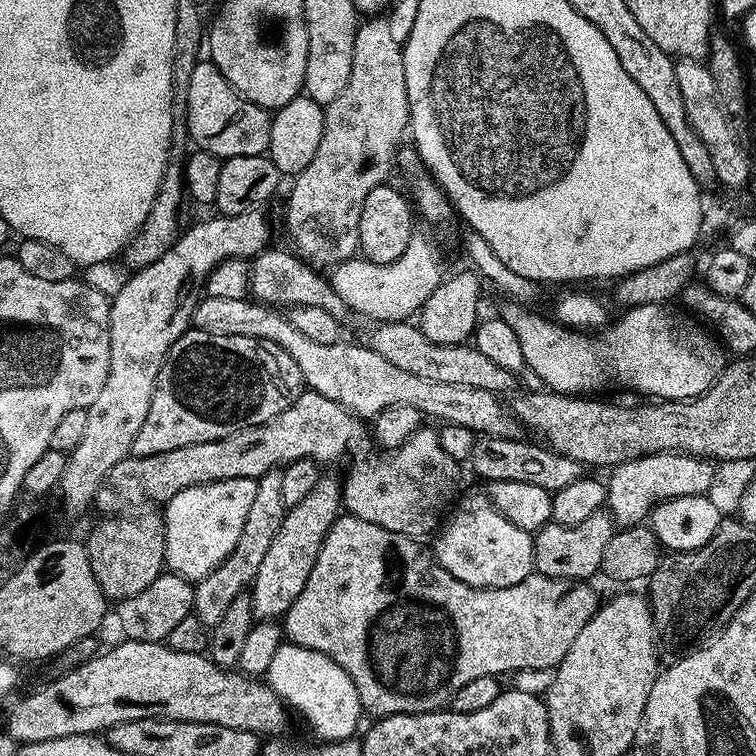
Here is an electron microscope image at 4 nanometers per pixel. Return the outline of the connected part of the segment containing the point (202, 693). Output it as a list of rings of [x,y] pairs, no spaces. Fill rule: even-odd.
[[[121,639],[121,644],[116,644],[113,648],[105,647],[99,654],[92,656],[86,662],[82,662],[76,668],[69,668],[61,671],[57,680],[52,680],[49,684],[41,686],[37,692],[32,692],[29,696],[24,696],[21,700],[13,699],[12,705],[8,708],[8,717],[4,720],[4,728],[8,731],[8,736],[12,740],[16,740],[17,745],[29,744],[30,742],[46,742],[49,738],[70,738],[71,736],[91,736],[93,734],[107,733],[108,729],[125,724],[126,722],[134,722],[135,720],[145,720],[146,718],[156,718],[158,720],[185,720],[186,722],[202,722],[203,724],[217,724],[218,726],[230,726],[234,730],[250,730],[264,738],[272,738],[280,732],[288,724],[289,709],[281,700],[278,693],[267,684],[263,679],[253,678],[245,675],[239,670],[231,668],[220,668],[207,655],[199,652],[179,652],[178,650],[170,650],[167,643],[157,642],[154,640],[130,640]]]

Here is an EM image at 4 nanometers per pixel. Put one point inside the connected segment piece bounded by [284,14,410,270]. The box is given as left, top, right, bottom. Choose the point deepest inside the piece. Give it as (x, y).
(358, 148)

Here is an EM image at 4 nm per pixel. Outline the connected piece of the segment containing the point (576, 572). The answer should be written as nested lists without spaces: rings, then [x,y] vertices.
[[[607,510],[590,514],[590,518],[577,524],[546,523],[532,536],[533,569],[539,575],[555,580],[591,581],[591,576],[600,572],[602,554],[610,543],[613,531],[614,521]]]

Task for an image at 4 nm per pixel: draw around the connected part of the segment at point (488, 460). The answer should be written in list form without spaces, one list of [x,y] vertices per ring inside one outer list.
[[[481,435],[472,447],[470,465],[484,482],[526,482],[530,486],[542,486],[542,490],[553,494],[578,482],[585,475],[585,465],[574,458],[561,452],[553,452],[543,443],[520,439]]]

